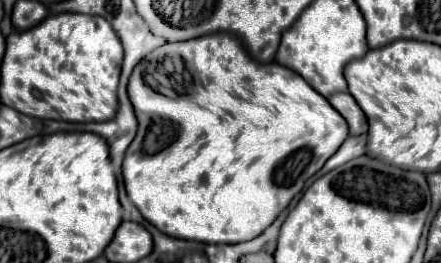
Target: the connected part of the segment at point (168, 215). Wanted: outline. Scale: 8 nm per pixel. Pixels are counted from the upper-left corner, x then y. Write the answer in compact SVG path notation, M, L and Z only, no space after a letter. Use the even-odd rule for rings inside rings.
M206 34L204 38L194 38L188 42L166 42L164 46L156 48L150 56L152 56L152 86L144 80L148 62L150 62L148 58L134 68L130 82L128 82L128 96L130 96L130 102L136 110L136 118L138 118L138 134L136 134L132 146L128 146L128 152L124 156L122 174L124 174L124 186L126 186L130 202L140 210L140 214L148 222L152 222L160 232L164 232L168 236L188 238L188 240L208 242L208 244L236 244L236 242L246 242L246 240L256 238L278 218L278 214L290 204L290 200L304 188L306 180L310 176L314 176L324 166L324 162L348 138L348 124L344 122L344 118L328 104L328 100L322 94L316 94L316 90L312 90L312 86L308 86L308 82L304 82L304 78L300 78L300 74L296 74L294 70L288 70L286 66L280 66L276 62L256 62L244 50L242 42L232 34ZM162 60L174 62L176 68L180 68L180 70L174 70L174 76L164 74L160 70Z

